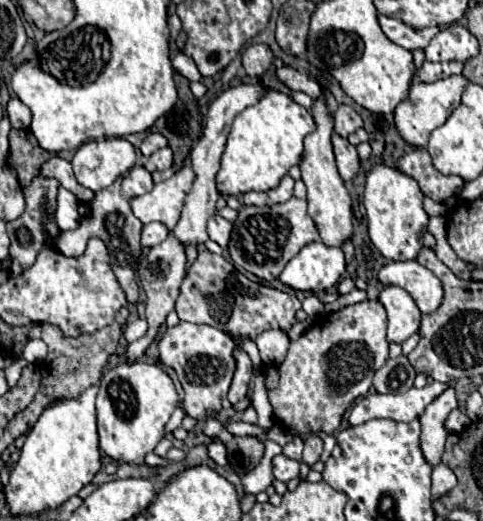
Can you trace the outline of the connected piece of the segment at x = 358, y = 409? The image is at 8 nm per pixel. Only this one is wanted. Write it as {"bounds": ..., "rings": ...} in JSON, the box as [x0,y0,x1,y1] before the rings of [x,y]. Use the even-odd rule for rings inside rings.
{"bounds":[349,383,447,425],"rings":[[[431,383],[423,389],[411,387],[405,393],[397,395],[381,395],[381,393],[369,393],[361,399],[357,399],[349,411],[349,423],[361,425],[373,419],[395,419],[395,421],[413,421],[415,417],[421,417],[425,407],[443,393],[447,385],[443,383]]]}

